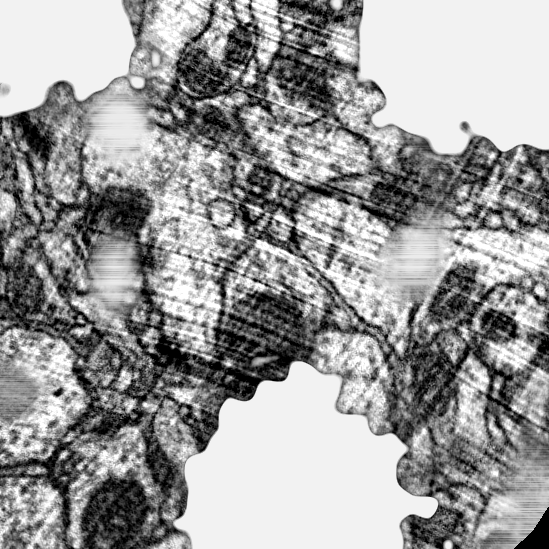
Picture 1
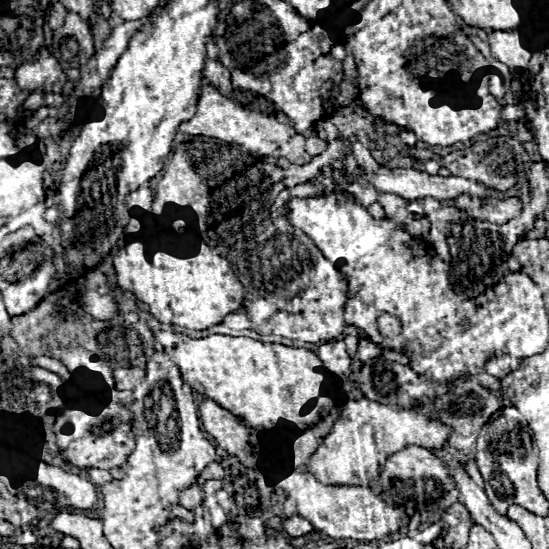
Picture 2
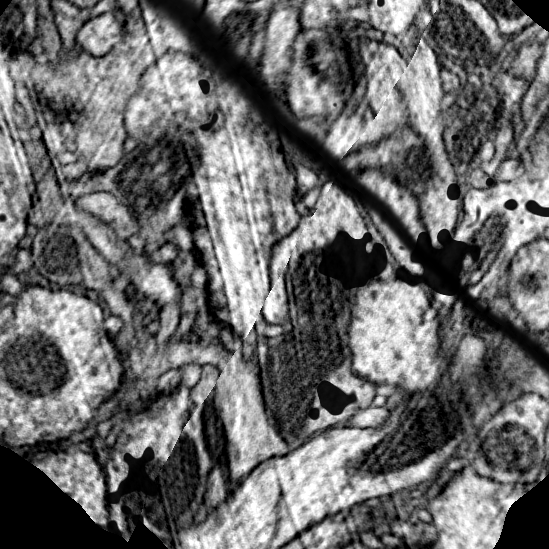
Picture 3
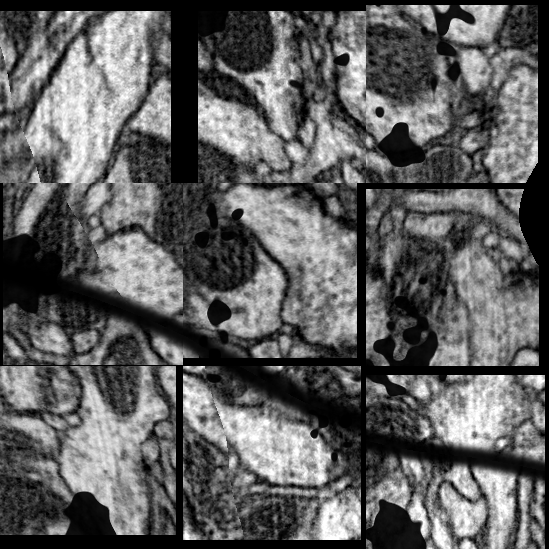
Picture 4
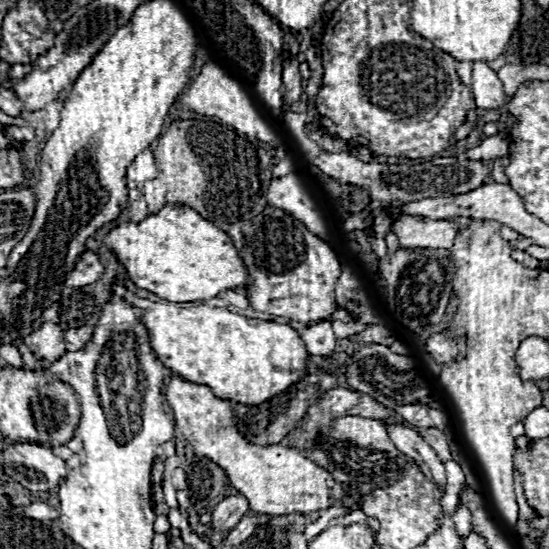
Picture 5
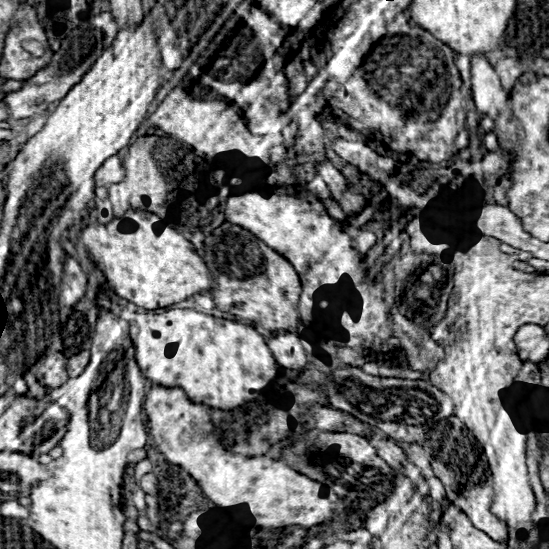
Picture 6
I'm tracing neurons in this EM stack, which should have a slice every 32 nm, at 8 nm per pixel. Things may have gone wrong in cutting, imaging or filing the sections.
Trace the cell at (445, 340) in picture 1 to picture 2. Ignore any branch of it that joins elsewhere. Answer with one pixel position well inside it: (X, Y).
(126, 379)

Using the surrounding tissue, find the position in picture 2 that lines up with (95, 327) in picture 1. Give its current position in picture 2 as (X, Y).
(424, 173)

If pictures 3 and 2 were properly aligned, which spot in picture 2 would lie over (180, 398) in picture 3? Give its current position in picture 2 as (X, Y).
(307, 128)

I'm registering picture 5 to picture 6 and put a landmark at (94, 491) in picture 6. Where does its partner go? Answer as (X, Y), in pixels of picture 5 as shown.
(124, 490)

